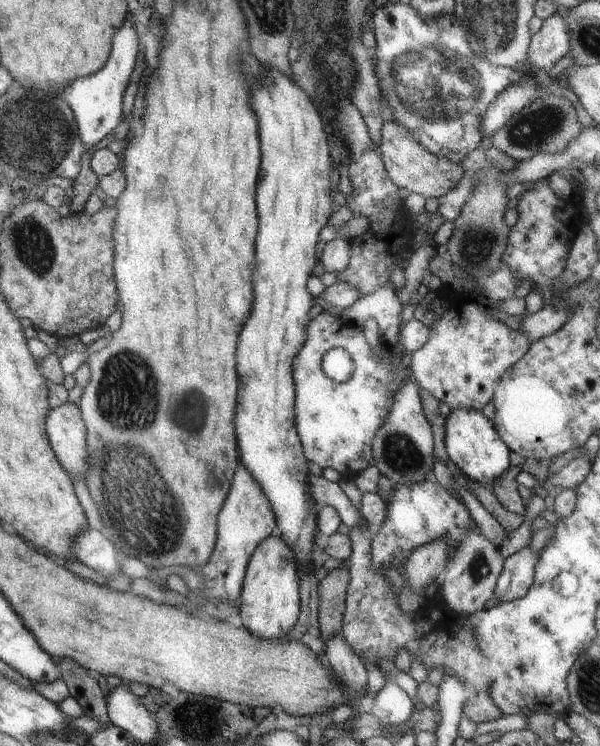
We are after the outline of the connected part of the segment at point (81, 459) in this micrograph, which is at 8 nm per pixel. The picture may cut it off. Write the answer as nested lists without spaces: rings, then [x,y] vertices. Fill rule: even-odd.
[[[63,403],[48,410],[45,432],[59,466],[67,476],[81,476],[85,470],[85,424],[75,403]]]

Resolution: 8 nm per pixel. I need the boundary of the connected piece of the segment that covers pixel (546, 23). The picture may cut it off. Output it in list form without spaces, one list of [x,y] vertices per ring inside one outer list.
[[[564,8],[543,20],[541,28],[530,35],[527,58],[524,63],[536,68],[548,70],[569,49],[569,32],[567,22],[563,20]]]

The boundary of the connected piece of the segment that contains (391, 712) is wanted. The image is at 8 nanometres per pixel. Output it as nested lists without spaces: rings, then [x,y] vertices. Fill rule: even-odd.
[[[387,680],[383,688],[375,694],[373,706],[369,712],[385,724],[401,726],[411,716],[413,702],[403,688],[400,688],[393,680]]]

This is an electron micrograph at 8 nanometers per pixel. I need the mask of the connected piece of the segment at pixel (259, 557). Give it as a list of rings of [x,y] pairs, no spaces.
[[[266,536],[254,548],[245,568],[237,600],[241,624],[251,636],[263,640],[287,637],[290,628],[297,622],[300,611],[298,572],[293,552],[280,537]]]

